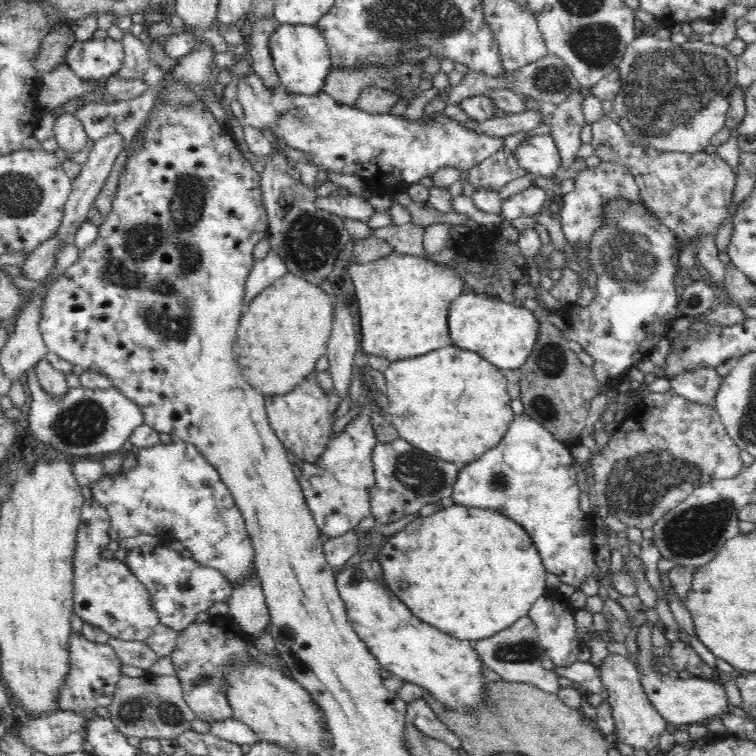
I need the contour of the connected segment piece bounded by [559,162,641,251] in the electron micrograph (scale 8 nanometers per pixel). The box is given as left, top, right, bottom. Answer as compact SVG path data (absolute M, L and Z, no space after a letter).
M601 162L596 168L586 170L574 175L576 188L564 194L564 204L559 212L561 229L566 239L566 244L574 246L581 251L586 248L595 232L605 223L606 208L614 200L628 200L633 204L641 204L639 186L636 185L634 176L626 168L610 162Z

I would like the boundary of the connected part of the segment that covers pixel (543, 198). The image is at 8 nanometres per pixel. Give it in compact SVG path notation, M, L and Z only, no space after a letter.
M528 188L515 196L506 198L503 201L500 216L509 221L522 216L533 216L547 203L547 195L542 188Z

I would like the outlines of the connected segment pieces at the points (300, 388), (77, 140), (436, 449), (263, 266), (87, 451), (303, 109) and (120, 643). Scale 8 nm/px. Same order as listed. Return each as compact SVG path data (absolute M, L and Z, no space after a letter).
M312 374L298 384L292 392L285 395L265 396L265 410L271 427L287 450L294 452L304 463L313 463L326 450L326 444L333 439L330 437L334 422L332 414L340 402L340 397L336 393L322 392L316 383L316 374Z
M64 113L55 122L54 139L58 148L64 151L68 158L71 159L72 154L86 150L87 135L74 113Z
M450 345L429 352L428 354L391 362L383 374L387 382L387 398L389 399L391 421L399 432L399 438L403 438L412 446L424 450L424 452L428 452L428 454L432 454L432 456L442 458L442 460L446 460L446 462L456 463L460 467L478 460L478 457L481 457L485 452L498 446L504 438L510 423L514 420L515 414L511 407L508 408L508 406L511 406L512 398L508 396L508 392L506 392L507 382L505 376L499 368L496 368L492 363L484 360L482 356L476 352Z
M269 251L264 260L255 262L245 284L246 290L242 300L242 315L245 314L250 303L260 292L265 291L275 280L286 276L287 273L288 270L282 258L274 255L272 251Z
M34 368L27 373L28 390L32 396L27 420L29 435L59 452L62 457L71 460L71 457L83 459L110 452L118 454L134 429L145 423L140 408L114 386L102 390L80 385L68 388L62 396L54 396L42 388Z
M250 72L238 80L237 100L241 104L244 120L241 125L252 126L258 129L269 129L276 137L276 141L285 142L285 145L308 155L310 165L324 171L326 174L341 174L358 177L371 190L374 196L392 197L396 192L408 192L408 188L420 183L422 178L434 177L434 174L443 167L453 167L464 173L476 168L484 160L492 158L499 150L505 148L504 137L490 136L478 133L476 130L452 119L444 110L429 114L424 111L420 118L410 119L405 115L394 115L390 112L370 114L355 105L342 104L334 100L327 92L320 90L318 94L295 94L286 87L268 88L262 77Z
M109 638L108 644L114 648L118 659L122 660L124 665L134 666L146 672L160 659L160 656L148 646L147 642Z

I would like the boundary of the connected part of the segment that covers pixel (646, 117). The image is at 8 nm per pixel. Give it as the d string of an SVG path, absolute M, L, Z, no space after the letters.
M645 32L628 44L619 69L621 89L608 115L626 131L632 145L646 145L658 151L705 152L714 136L725 128L731 94L738 87L737 56L726 46L706 44L698 39L678 45L671 39L663 40Z

